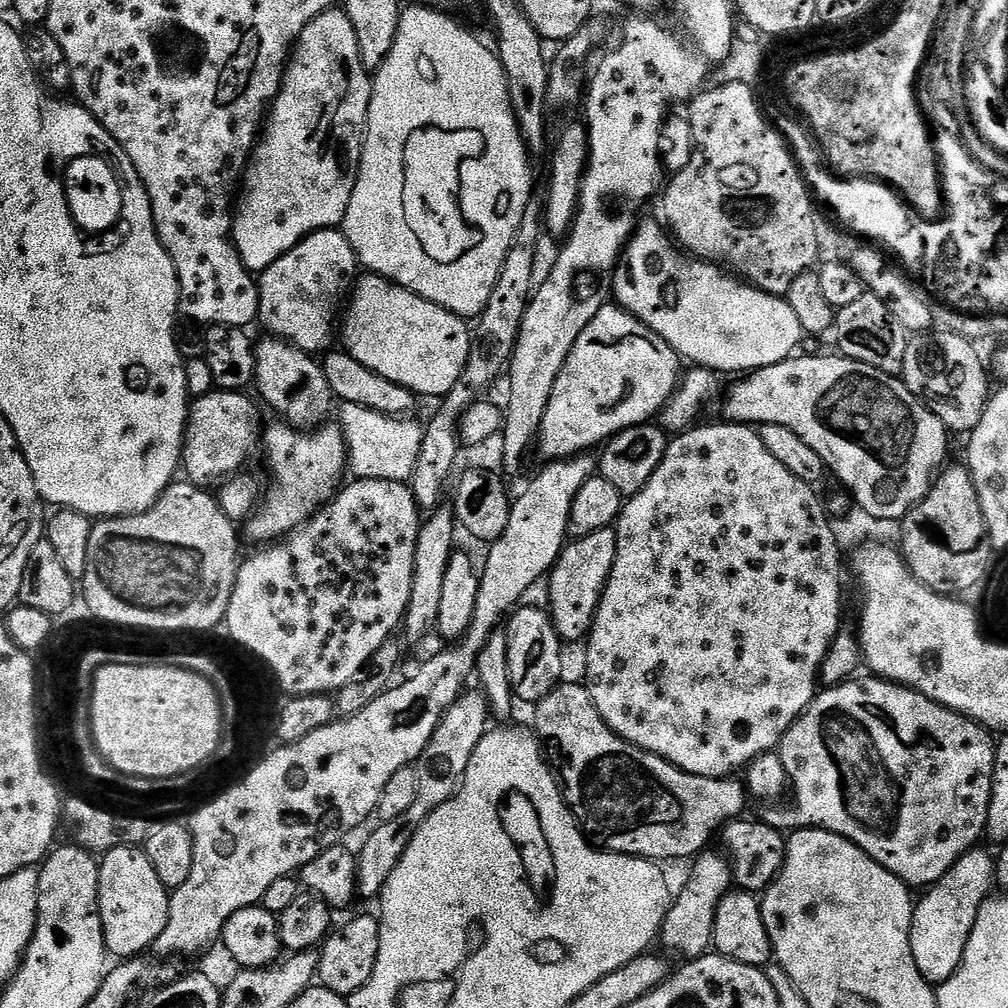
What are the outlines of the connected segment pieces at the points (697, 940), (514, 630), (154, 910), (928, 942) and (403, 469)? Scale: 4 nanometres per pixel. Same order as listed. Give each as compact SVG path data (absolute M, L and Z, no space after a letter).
M705 850L691 861L692 869L689 870L684 885L675 893L672 909L660 927L658 940L661 945L664 943L663 951L685 956L683 959L688 962L705 955L713 947L714 918L718 914L720 899L728 895L734 884L732 865L727 855L712 851Z
M536 606L517 607L507 619L507 662L513 695L520 701L537 704L559 687L564 672L563 641L552 624L551 615Z
M122 847L111 849L103 853L102 859L99 861L100 877L98 878L98 902L100 903L100 917L102 918L102 926L104 927L104 941L108 947L109 953L116 958L136 958L153 947L158 938L158 934L162 934L162 930L166 930L166 922L170 914L170 890L162 882L162 878L158 878L158 870L154 870L154 866L150 866L150 858L144 853L143 847Z
M977 846L967 852L944 877L931 885L924 897L915 901L912 909L912 933L910 946L914 950L914 962L928 983L939 986L960 969L966 950L966 942L974 930L978 910L994 892L996 861L993 853L983 852Z
M341 403L338 408L338 423L344 432L344 441L348 447L348 468L357 480L402 480L411 481L418 466L418 454L422 450L422 438L425 425L413 418L387 416L378 410L366 410L366 406L354 406Z

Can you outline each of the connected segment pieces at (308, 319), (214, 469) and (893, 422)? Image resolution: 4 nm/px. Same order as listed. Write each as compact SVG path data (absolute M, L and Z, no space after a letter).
M326 228L322 232L312 232L304 237L299 244L282 254L278 262L271 264L265 272L259 273L258 287L260 290L259 323L269 328L273 337L293 344L309 354L324 354L338 340L338 325L346 308L346 301L358 279L358 261L350 242L344 237L343 231Z
M214 390L205 396L195 397L191 401L188 410L188 425L184 431L184 454L182 457L182 472L191 483L205 490L219 485L228 479L229 476L235 476L241 471L240 468L252 456L252 451L257 451L258 445L262 440L262 423L260 424L260 412L256 409L257 401L244 396L243 391L225 392L223 390Z
M833 354L833 356L799 356L783 360L774 366L758 368L755 372L747 373L743 378L737 379L740 381L728 393L726 393L727 391L723 393L723 396L725 395L723 419L734 424L746 424L749 426L773 424L774 426L786 426L790 430L794 430L794 434L798 434L798 438L802 438L802 442L806 442L806 446L811 446L824 459L825 469L831 475L833 472L849 488L847 491L850 493L855 507L861 508L878 519L903 521L911 508L921 504L927 498L928 492L932 488L932 481L936 479L938 473L945 467L946 461L944 459L948 456L948 439L950 439L948 427L905 386L900 376L891 376L874 366L866 366L866 362L851 360L848 356L839 354Z

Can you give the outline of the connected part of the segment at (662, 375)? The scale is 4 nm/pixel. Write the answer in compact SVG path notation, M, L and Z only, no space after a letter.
M609 302L578 334L542 418L538 448L553 461L599 449L617 432L655 421L682 383L682 357L650 326Z

